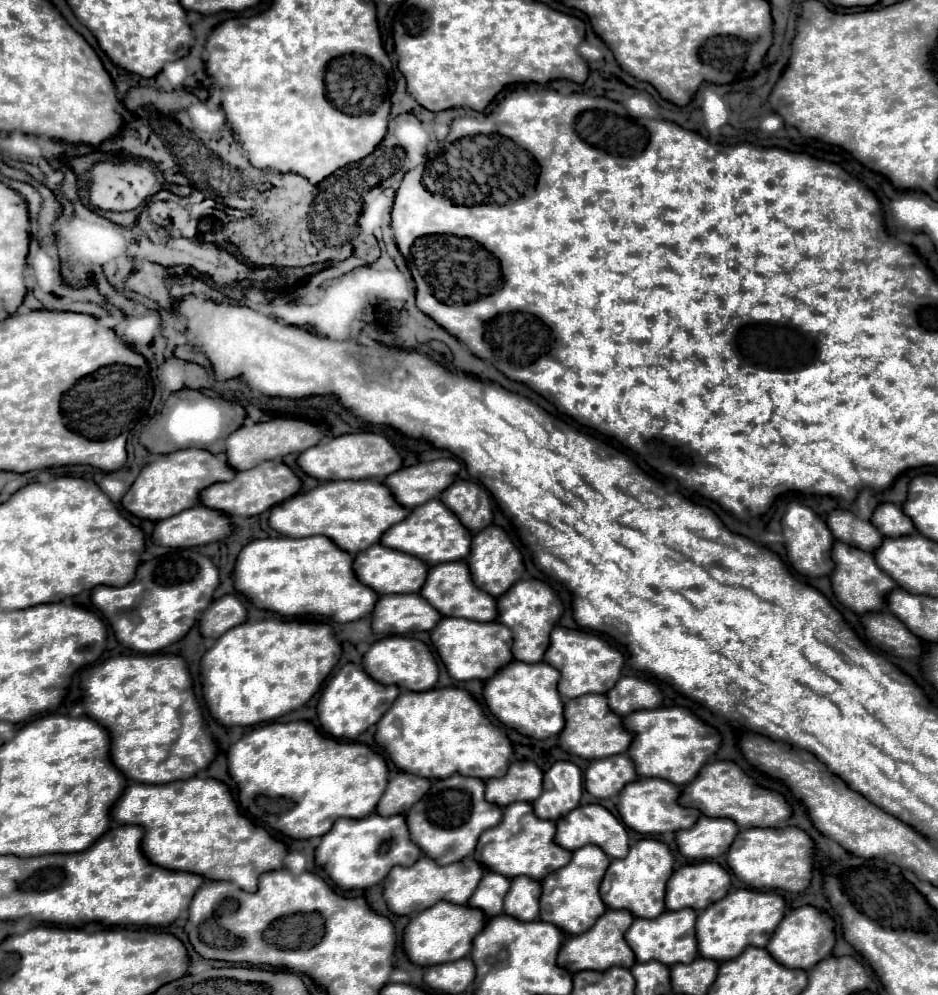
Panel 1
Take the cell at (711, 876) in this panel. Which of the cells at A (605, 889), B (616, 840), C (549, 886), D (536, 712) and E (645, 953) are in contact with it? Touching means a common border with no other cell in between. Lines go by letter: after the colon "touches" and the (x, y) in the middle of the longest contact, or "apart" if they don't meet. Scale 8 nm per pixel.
A: touches (664, 890)
B: apart
C: apart
D: apart
E: touches (682, 909)

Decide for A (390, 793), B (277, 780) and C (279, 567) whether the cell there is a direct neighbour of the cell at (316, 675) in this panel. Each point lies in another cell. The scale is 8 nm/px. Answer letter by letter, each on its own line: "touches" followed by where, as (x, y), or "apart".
A: apart
B: touches (264, 722)
C: touches (288, 618)

